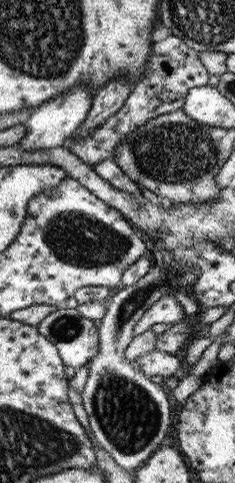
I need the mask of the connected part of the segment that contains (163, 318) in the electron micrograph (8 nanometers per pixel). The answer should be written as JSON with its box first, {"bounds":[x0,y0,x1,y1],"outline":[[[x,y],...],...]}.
{"bounds":[134,295,186,336],"outline":[[[168,295],[157,300],[146,313],[136,322],[134,336],[142,334],[155,324],[172,324],[186,317],[185,307],[180,301],[179,295]]]}

